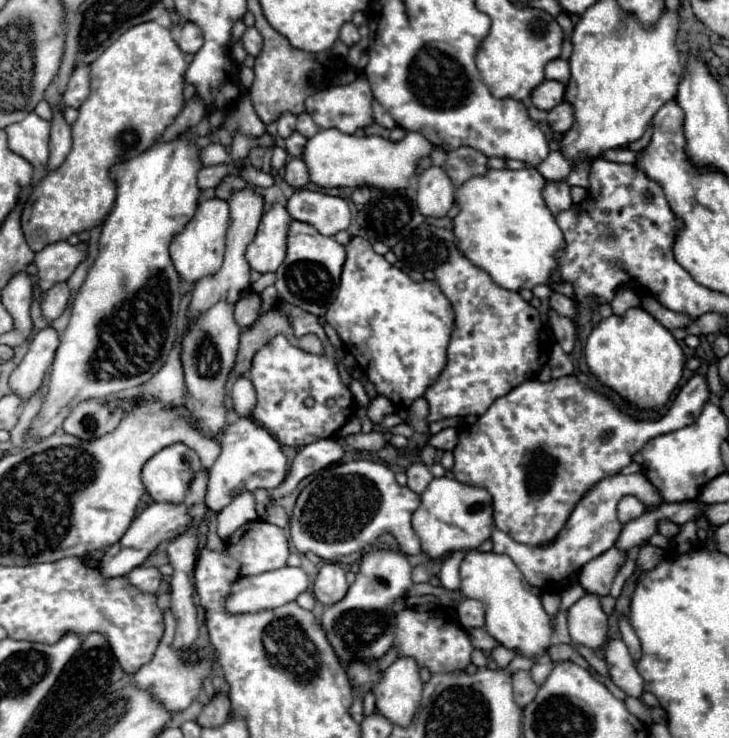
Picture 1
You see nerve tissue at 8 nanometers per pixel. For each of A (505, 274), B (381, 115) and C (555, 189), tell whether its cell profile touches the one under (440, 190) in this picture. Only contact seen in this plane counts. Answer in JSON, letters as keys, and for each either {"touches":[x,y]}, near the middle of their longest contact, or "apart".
{"A":{"touches":[455,194]},"B":"apart","C":"apart"}

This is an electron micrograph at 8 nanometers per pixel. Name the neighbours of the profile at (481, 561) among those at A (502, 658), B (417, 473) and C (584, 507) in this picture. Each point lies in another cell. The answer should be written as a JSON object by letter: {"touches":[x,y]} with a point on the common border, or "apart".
{"A":{"touches":[511,648]},"B":"apart","C":{"touches":[516,566]}}

